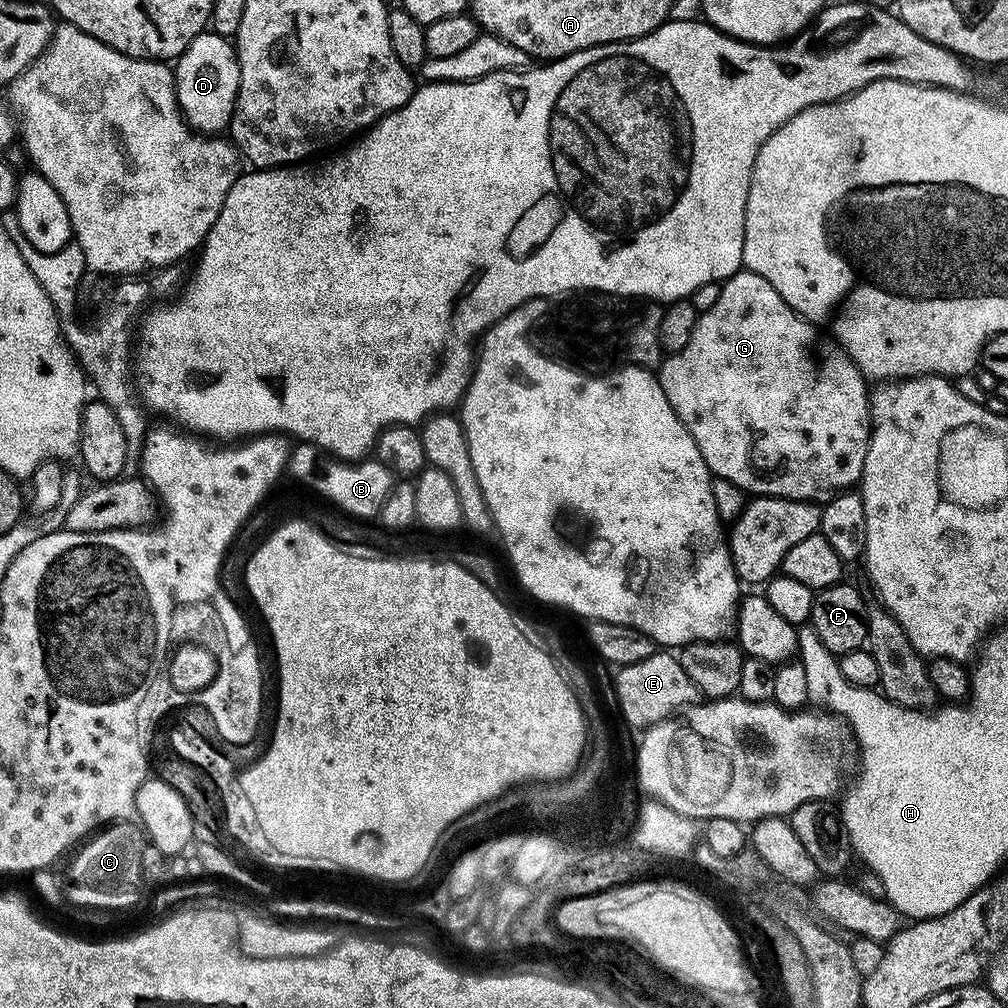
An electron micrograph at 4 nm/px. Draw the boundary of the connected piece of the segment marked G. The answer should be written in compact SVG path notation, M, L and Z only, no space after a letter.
M747 270L735 272L720 284L718 302L710 310L699 313L690 342L682 350L665 355L659 369L660 385L680 421L694 438L709 472L718 480L734 482L745 494L757 496L777 496L787 500L823 501L833 494L839 494L853 486L859 485L864 474L866 450L872 437L872 418L870 415L870 388L858 366L848 357L839 344L825 338L818 331L817 325L811 324L798 315L792 307L762 278Z

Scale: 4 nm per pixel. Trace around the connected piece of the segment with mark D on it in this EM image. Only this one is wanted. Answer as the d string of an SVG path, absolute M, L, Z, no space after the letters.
M211 30L199 32L174 64L176 100L188 127L200 134L220 134L231 125L240 85L240 67L231 39Z

